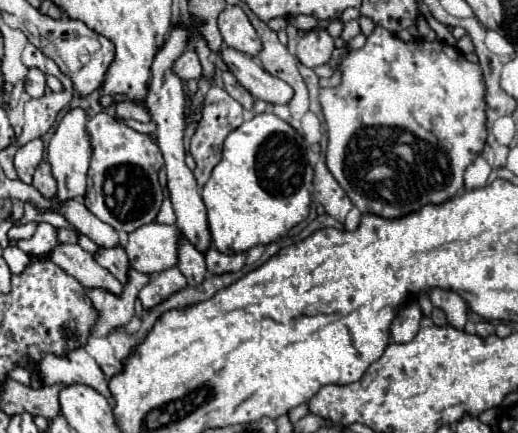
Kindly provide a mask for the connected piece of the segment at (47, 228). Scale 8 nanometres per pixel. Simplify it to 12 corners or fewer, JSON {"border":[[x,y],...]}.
{"border":[[40,222],[30,240],[16,246],[42,258],[58,244],[56,228]]}

